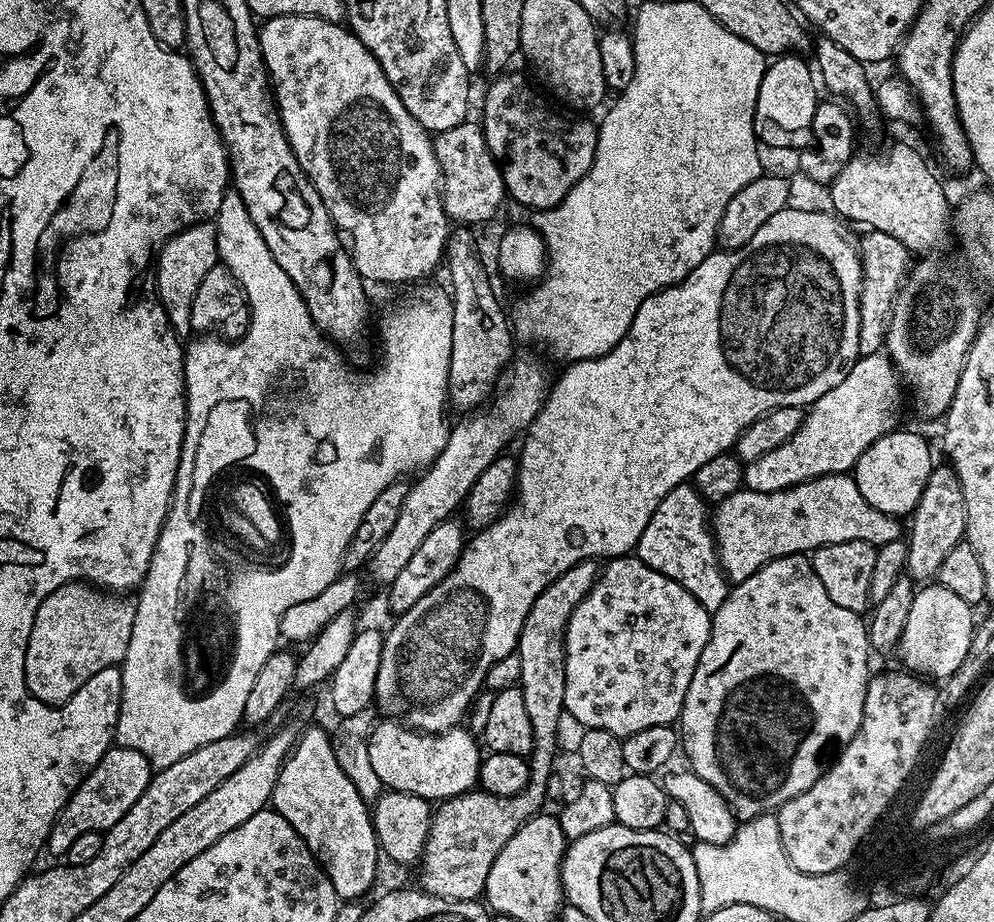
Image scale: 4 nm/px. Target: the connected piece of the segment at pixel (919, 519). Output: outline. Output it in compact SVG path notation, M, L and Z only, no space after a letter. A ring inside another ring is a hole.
M950 466L933 467L930 478L922 492L922 498L911 513L912 534L907 535L908 567L907 575L916 582L932 582L939 577L940 567L946 554L954 550L964 540L966 530L966 498L962 486L956 477L956 471Z

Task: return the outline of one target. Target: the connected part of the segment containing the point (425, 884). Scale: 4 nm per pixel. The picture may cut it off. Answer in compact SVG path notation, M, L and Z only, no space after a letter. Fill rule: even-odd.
M584 560L580 564L575 564L570 570L566 570L566 574L562 574L558 578L554 578L554 582L550 586L546 586L546 590L542 590L542 594L538 594L538 598L534 598L534 606L530 606L530 614L526 614L526 622L522 622L522 630L520 631L520 639L516 642L516 652L518 657L520 656L520 680L518 680L518 686L522 690L522 702L526 702L526 714L530 714L530 726L532 727L532 750L530 753L530 778L524 789L518 794L513 796L495 796L489 792L483 790L473 790L471 792L463 792L460 796L452 796L450 799L443 801L435 809L432 826L430 828L430 834L428 835L428 841L424 844L424 855L418 865L418 871L420 871L420 881L418 881L419 887L423 891L430 893L432 896L438 898L446 898L447 900L476 900L483 897L484 887L486 886L486 878L490 874L490 868L494 866L494 860L498 858L498 854L502 850L502 846L506 846L506 842L510 842L510 838L514 838L514 834L524 825L530 817L537 815L541 811L540 808L544 802L549 799L547 784L550 782L550 778L554 773L554 769L557 767L556 756L558 757L558 749L556 746L556 739L560 737L558 734L558 726L560 725L561 716L565 715L564 711L564 691L566 690L566 682L564 681L564 635L566 634L566 626L568 625L568 619L570 614L574 614L574 606L578 606L578 602L582 602L582 598L586 595L590 589L594 586L598 575L598 564L596 560Z

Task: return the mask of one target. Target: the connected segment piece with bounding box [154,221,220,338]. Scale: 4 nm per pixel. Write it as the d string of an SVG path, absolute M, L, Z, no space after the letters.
M204 221L180 229L163 245L157 253L154 266L157 299L167 313L167 318L175 330L177 337L191 335L192 302L206 274L219 263L217 250L217 234L213 223Z

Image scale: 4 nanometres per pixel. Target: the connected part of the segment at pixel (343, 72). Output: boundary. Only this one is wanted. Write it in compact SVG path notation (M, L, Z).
M270 16L259 25L260 53L264 59L264 69L270 77L270 87L276 101L276 111L280 113L280 121L284 127L286 138L302 166L302 170L310 178L310 182L318 190L326 210L330 214L333 224L346 237L350 245L352 265L356 267L356 273L365 281L377 280L380 284L408 284L415 285L424 282L436 267L441 267L444 260L444 247L448 245L448 233L450 221L444 212L442 199L442 177L438 158L434 154L432 145L433 137L423 126L402 106L402 98L390 86L386 74L382 74L382 66L366 46L352 32L349 32L343 23L335 24L329 20L323 20L317 16Z

